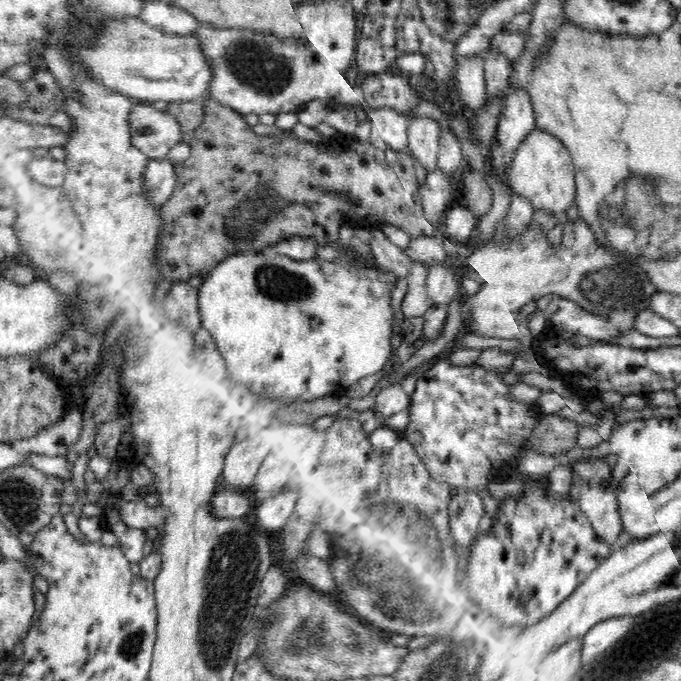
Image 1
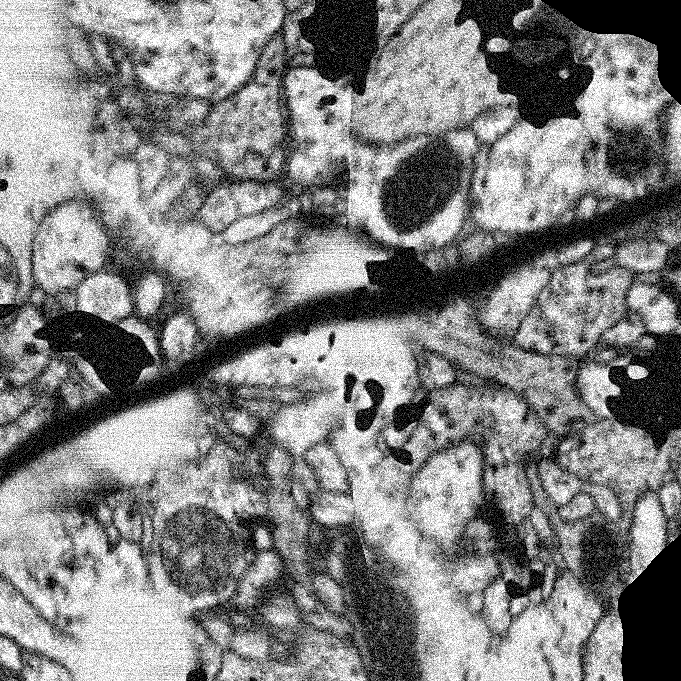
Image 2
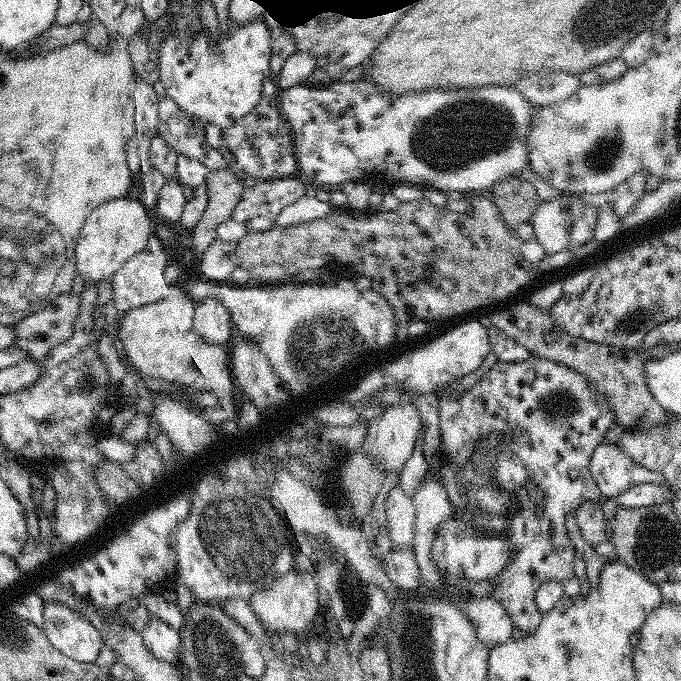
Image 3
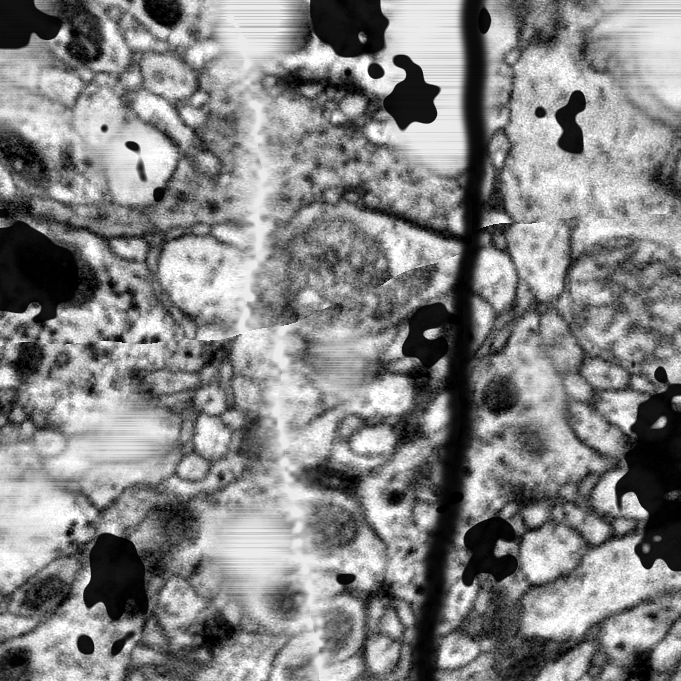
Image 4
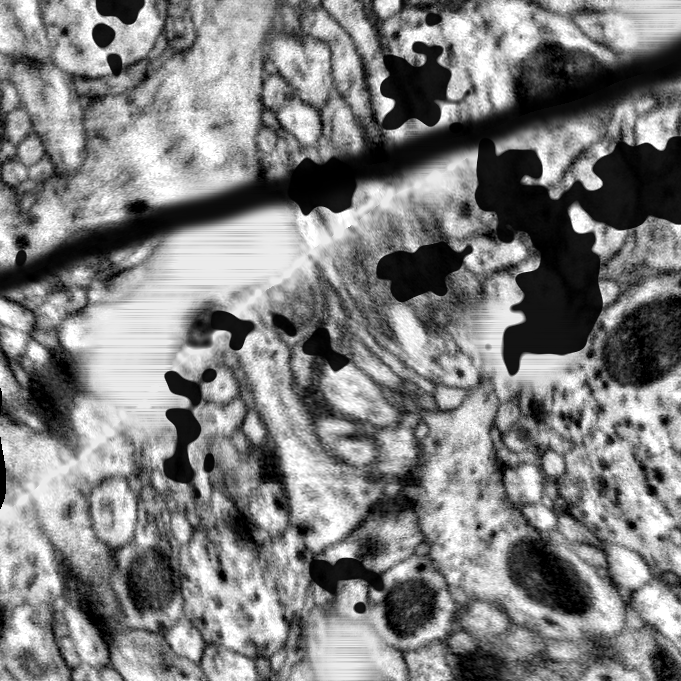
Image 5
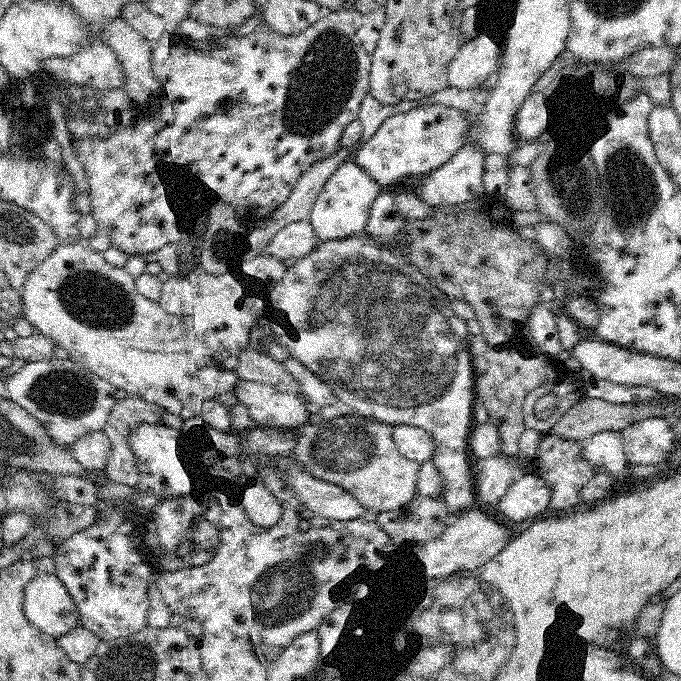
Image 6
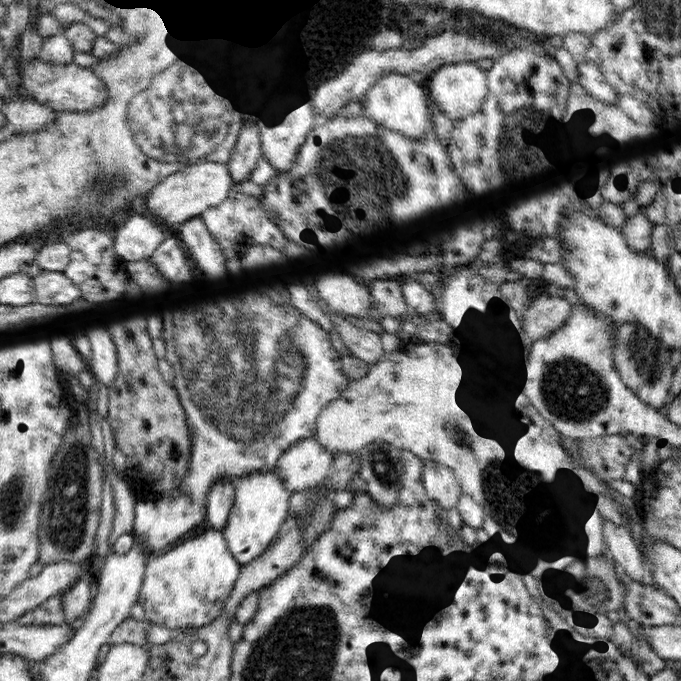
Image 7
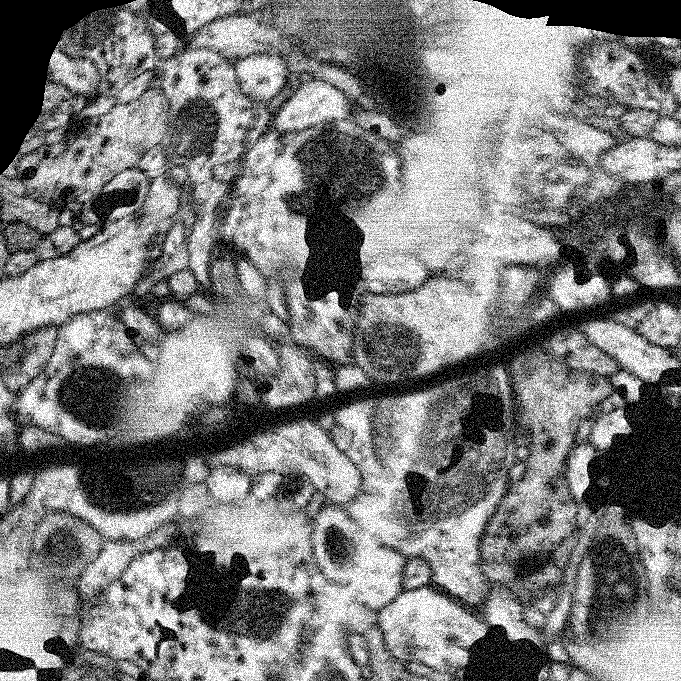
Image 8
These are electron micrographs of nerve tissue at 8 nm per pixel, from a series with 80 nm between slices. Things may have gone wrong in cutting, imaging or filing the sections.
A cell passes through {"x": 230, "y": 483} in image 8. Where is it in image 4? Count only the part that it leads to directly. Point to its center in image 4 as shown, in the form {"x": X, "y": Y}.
{"x": 212, "y": 435}

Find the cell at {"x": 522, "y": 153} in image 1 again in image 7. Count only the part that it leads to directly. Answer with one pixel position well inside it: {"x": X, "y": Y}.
{"x": 179, "y": 196}

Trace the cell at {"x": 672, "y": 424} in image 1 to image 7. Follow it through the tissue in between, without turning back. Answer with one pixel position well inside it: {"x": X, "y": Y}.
{"x": 455, "y": 88}

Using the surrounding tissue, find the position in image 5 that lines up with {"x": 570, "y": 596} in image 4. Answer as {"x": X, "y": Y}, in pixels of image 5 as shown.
{"x": 92, "y": 543}

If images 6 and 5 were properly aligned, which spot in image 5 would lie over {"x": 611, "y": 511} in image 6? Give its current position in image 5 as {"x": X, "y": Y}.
{"x": 243, "y": 122}

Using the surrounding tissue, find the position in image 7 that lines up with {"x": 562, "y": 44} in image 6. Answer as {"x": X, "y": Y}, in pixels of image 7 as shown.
{"x": 40, "y": 668}

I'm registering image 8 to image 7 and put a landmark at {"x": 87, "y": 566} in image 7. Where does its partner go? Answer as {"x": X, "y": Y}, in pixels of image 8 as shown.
{"x": 579, "y": 651}

